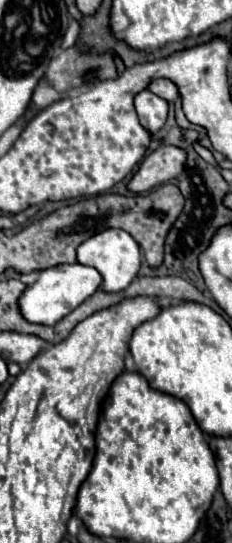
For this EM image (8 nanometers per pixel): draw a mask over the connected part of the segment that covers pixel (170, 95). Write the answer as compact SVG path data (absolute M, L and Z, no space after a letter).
M156 79L154 83L150 83L150 87L148 87L150 91L154 91L156 95L160 95L162 99L166 99L166 101L176 101L178 97L180 97L180 91L178 91L178 85L174 83L174 81L170 81L170 79Z

